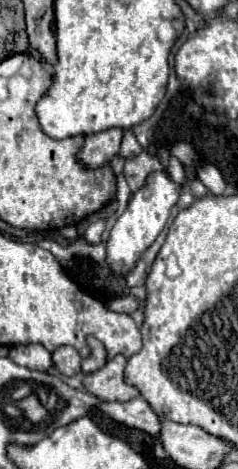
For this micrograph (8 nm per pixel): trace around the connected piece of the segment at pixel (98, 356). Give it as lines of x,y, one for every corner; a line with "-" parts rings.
88,337
88,345
90,345
90,355
86,359
82,359
82,371
84,373
96,371
96,369
104,367
106,361
108,361
108,353
96,337

